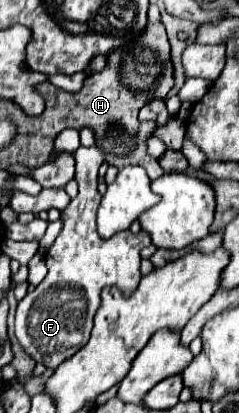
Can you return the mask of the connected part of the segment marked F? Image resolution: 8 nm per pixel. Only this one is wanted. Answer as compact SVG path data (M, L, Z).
M80 147L74 153L74 159L76 159L76 181L80 185L80 191L60 215L62 231L46 253L48 275L32 293L28 293L18 303L18 311L16 311L16 337L18 337L18 341L22 343L24 351L34 361L44 363L44 367L48 367L48 369L56 369L60 363L70 359L82 347L82 339L84 339L84 343L88 343L90 331L92 331L92 319L94 319L96 309L100 307L102 287L114 285L124 293L132 293L138 287L140 277L142 277L140 275L140 251L146 245L150 245L150 237L144 231L140 231L138 235L124 231L124 233L116 233L112 239L102 239L96 233L96 209L100 205L100 199L102 199L96 185L98 185L98 169L104 163L104 153L96 147L90 147L90 149Z

